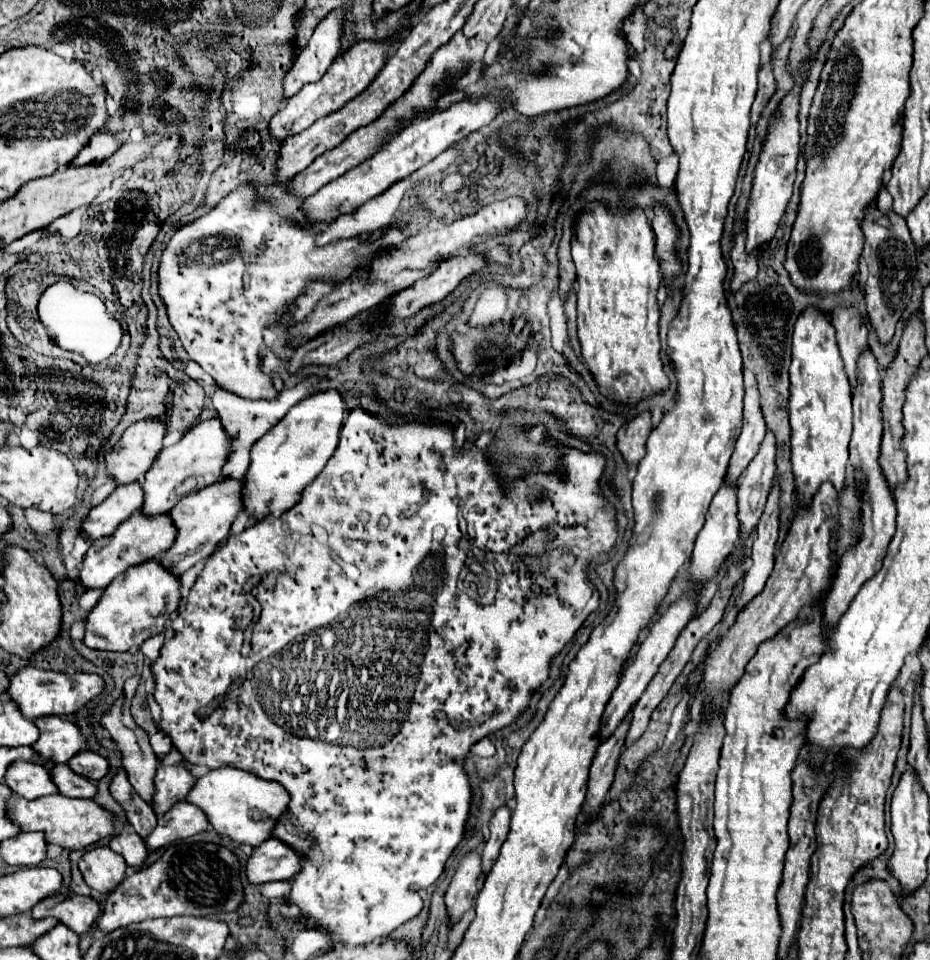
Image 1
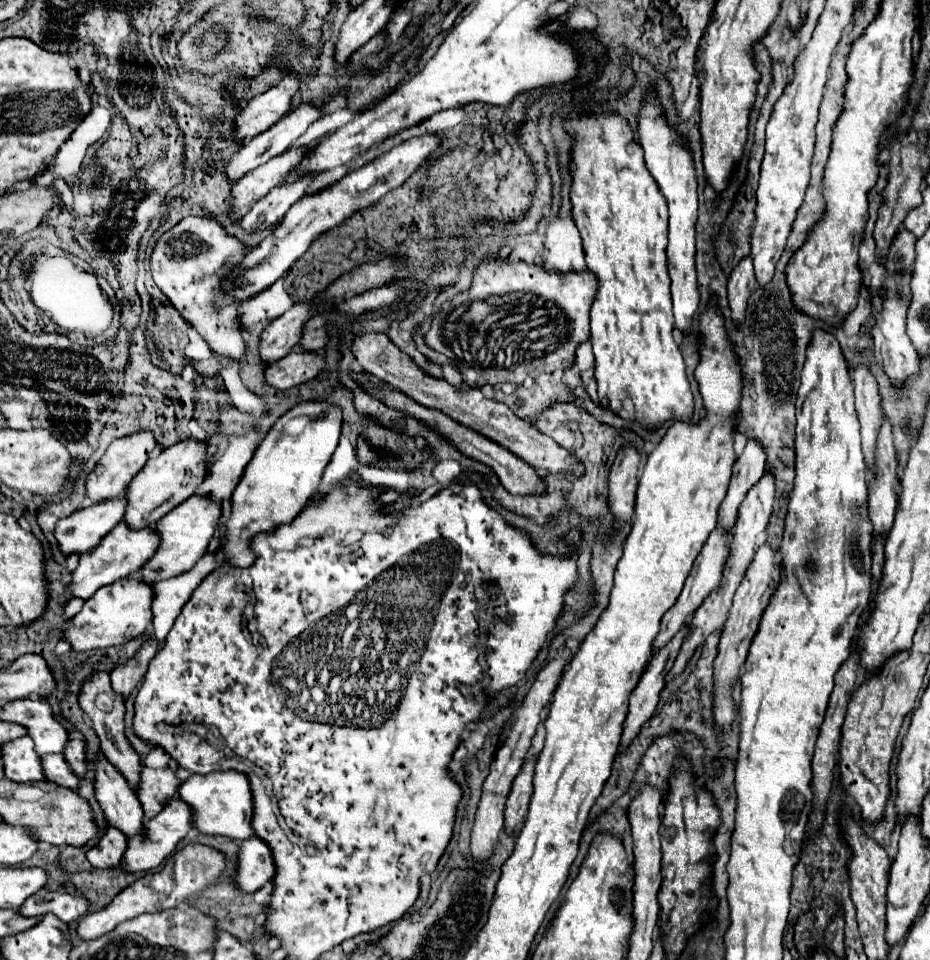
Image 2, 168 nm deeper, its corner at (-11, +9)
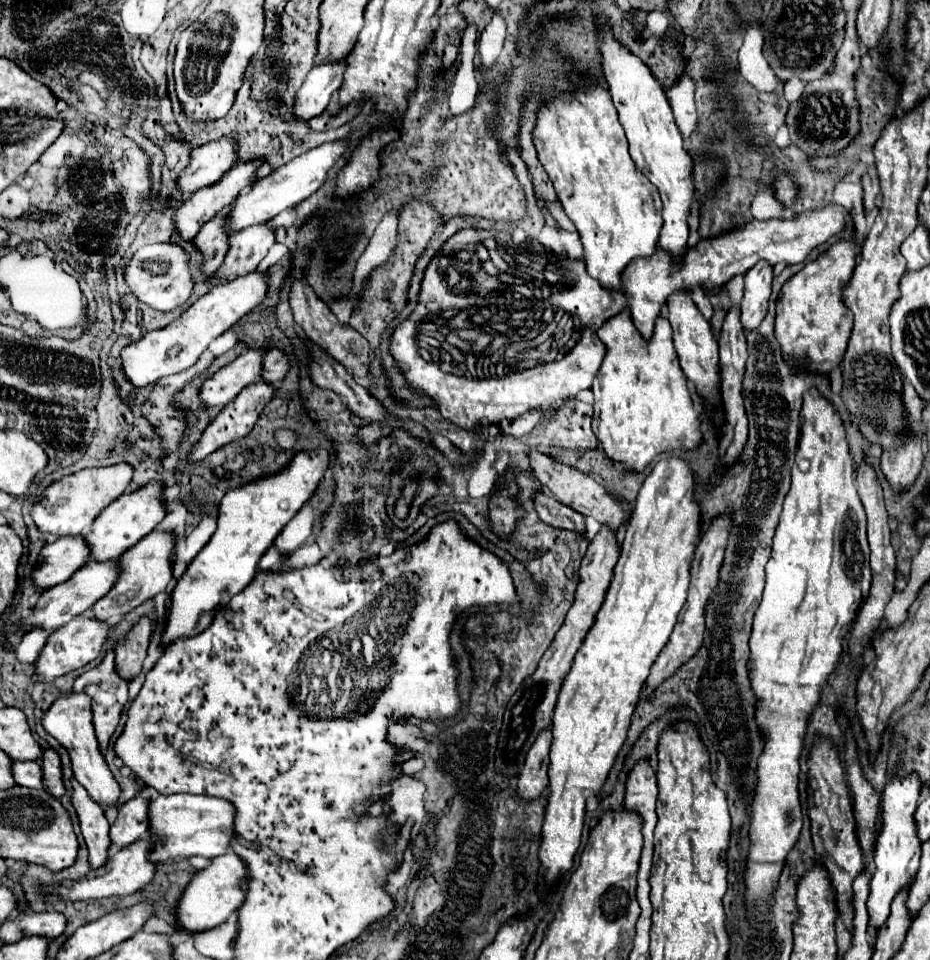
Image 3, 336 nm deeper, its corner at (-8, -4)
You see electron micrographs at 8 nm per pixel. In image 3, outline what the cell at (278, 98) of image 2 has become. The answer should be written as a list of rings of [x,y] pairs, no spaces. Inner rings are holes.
[[[220,139],[192,151],[188,167],[178,175],[178,191],[188,197],[196,189],[214,185],[236,163],[236,143]]]

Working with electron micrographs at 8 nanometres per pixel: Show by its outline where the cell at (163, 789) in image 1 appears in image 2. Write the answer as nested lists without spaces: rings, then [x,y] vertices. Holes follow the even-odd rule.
[[[143,768],[139,784],[139,802],[145,810],[145,818],[157,816],[157,812],[179,794],[183,780],[171,768]]]

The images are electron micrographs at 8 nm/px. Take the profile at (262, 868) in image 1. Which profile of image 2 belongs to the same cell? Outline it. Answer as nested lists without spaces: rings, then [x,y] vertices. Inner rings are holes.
[[[257,836],[247,838],[239,846],[239,872],[237,884],[243,892],[255,892],[275,878],[275,862],[271,848]]]

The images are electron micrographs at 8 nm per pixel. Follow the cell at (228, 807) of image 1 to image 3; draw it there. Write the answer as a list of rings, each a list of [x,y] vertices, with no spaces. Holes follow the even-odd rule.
[[[160,795],[158,799],[150,801],[150,819],[148,831],[156,837],[150,861],[164,863],[168,859],[188,859],[194,855],[214,859],[224,855],[230,849],[230,841],[234,837],[234,807],[228,801],[208,797],[208,795]]]

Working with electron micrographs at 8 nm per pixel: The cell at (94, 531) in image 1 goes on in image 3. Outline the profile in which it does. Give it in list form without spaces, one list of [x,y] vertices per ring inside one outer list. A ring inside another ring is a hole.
[[[58,537],[54,543],[44,545],[44,549],[38,555],[38,569],[34,569],[32,573],[32,583],[38,589],[50,589],[58,583],[68,581],[84,563],[88,561],[88,545],[84,543],[82,537]]]

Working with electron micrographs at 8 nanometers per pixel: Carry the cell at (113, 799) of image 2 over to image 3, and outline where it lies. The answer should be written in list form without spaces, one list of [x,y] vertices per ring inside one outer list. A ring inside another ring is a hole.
[[[76,691],[62,693],[50,705],[50,709],[42,715],[42,727],[46,729],[46,733],[50,733],[54,739],[58,739],[58,743],[68,751],[70,761],[72,761],[74,777],[86,787],[90,797],[96,803],[110,807],[110,805],[114,805],[118,801],[120,785],[112,777],[102,753],[98,749],[98,741],[96,741],[96,733],[94,733],[94,725],[92,725],[90,703],[92,703],[92,699],[86,693],[76,693]]]

